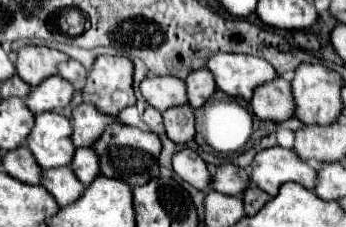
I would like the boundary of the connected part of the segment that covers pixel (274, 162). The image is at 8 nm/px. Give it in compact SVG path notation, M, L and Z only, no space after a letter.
M271 147L255 155L251 165L251 181L275 197L279 193L279 187L289 181L301 183L307 189L315 189L317 171L299 159L293 149Z

